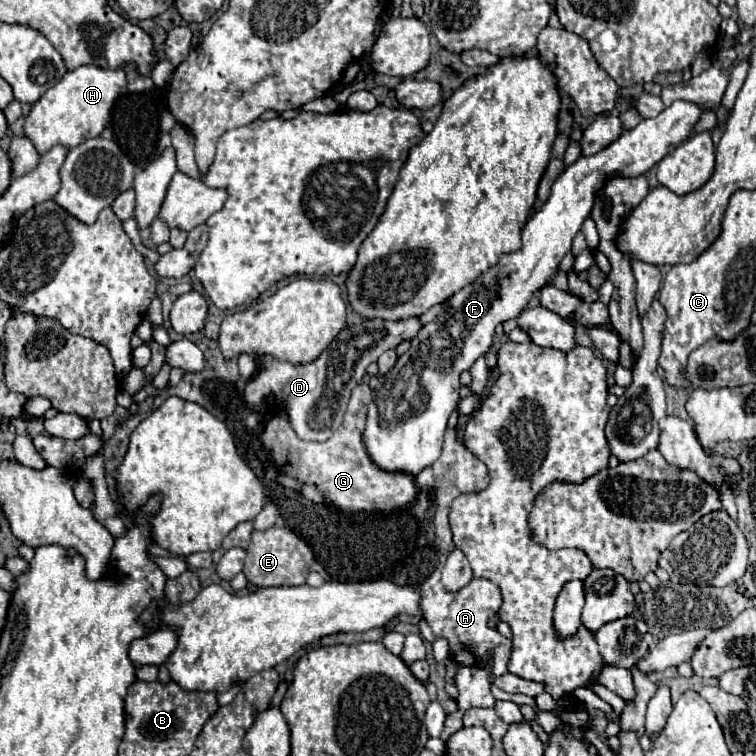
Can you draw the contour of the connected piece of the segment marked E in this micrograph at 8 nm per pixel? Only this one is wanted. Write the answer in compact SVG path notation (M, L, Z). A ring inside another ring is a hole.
M273 526L265 532L253 532L251 542L247 546L247 560L243 566L243 574L251 584L259 588L299 586L299 584L305 584L311 564L313 564L311 548L291 528Z

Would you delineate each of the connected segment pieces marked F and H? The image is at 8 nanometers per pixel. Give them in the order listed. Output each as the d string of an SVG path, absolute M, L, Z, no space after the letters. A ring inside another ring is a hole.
M675 100L659 116L645 118L635 128L625 130L605 150L589 158L581 156L563 170L551 186L547 202L527 220L523 228L523 246L517 252L501 256L495 268L453 294L443 304L437 318L419 330L411 340L411 348L399 356L389 374L381 376L379 386L373 390L373 400L369 402L367 428L363 432L367 452L379 468L417 476L439 458L447 420L461 400L459 374L489 352L495 326L517 318L531 296L557 272L561 258L571 250L573 236L581 230L581 224L593 208L595 192L613 174L631 178L645 174L663 156L693 136L693 128L703 112L705 108L693 102Z
M81 66L77 70L71 70L33 104L31 112L25 118L23 132L39 154L49 152L57 144L67 148L79 146L81 142L101 134L105 124L109 122L113 102L121 94L125 84L127 78L121 68L103 70L97 66Z

